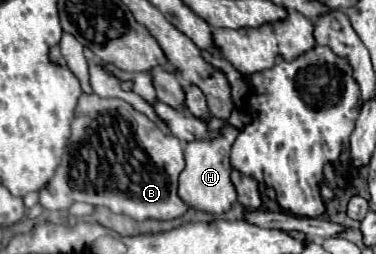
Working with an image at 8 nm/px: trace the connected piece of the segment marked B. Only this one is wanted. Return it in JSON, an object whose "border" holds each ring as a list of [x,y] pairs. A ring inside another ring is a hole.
{"border":[[[83,94],[75,108],[71,122],[71,138],[63,152],[61,164],[51,182],[39,192],[43,210],[67,210],[73,202],[87,202],[93,206],[107,206],[113,212],[127,214],[135,220],[175,220],[181,218],[191,206],[185,206],[177,194],[177,178],[185,168],[181,142],[175,136],[165,136],[147,116],[133,110],[131,104],[119,98],[101,98],[97,94]],[[119,154],[137,154],[137,162],[117,160]]]}

